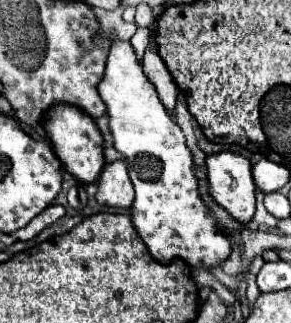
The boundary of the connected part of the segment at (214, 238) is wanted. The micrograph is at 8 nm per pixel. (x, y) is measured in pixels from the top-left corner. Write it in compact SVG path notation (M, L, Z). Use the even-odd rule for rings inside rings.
M116 39L110 47L106 73L98 85L98 93L108 107L114 147L128 159L128 173L136 189L130 217L150 255L160 263L182 259L188 267L220 267L228 261L232 243L220 233L218 219L200 199L194 161L186 147L184 133L170 113L166 113L128 41Z

